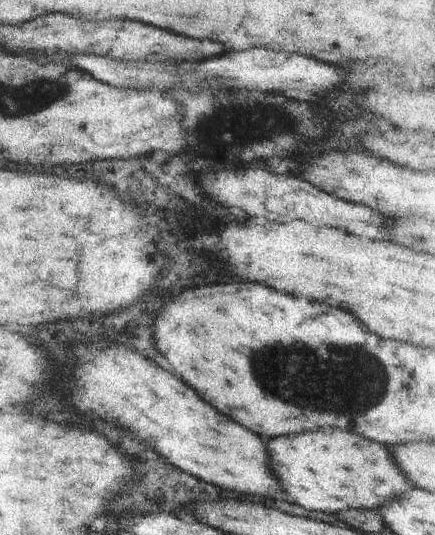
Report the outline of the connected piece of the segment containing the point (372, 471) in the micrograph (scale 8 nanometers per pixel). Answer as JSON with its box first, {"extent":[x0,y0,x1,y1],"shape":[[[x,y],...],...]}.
{"extent":[264,428,417,514],"shape":[[[321,428],[309,430],[305,434],[288,434],[264,440],[270,455],[270,468],[279,481],[280,488],[289,494],[291,502],[297,502],[307,510],[321,510],[327,514],[339,514],[347,509],[369,509],[377,511],[389,501],[399,504],[406,500],[411,489],[417,487],[404,474],[394,459],[391,448],[385,448],[377,442],[371,442],[359,434],[337,430],[337,428]]]}

